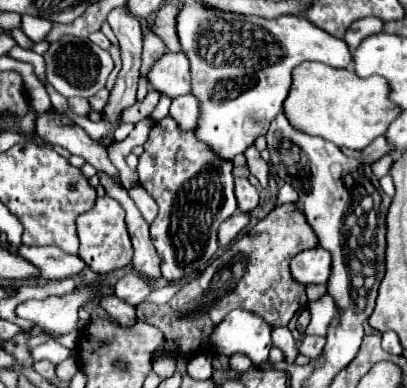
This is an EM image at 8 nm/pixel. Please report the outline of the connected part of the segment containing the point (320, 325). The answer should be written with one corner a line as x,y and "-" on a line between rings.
326,292
322,298
314,300
314,302
308,302
306,308
310,310
310,324
306,328
306,334
316,334
316,336
326,336
328,332
328,326
334,318
338,318
338,306
334,302
334,298
330,298
330,294

